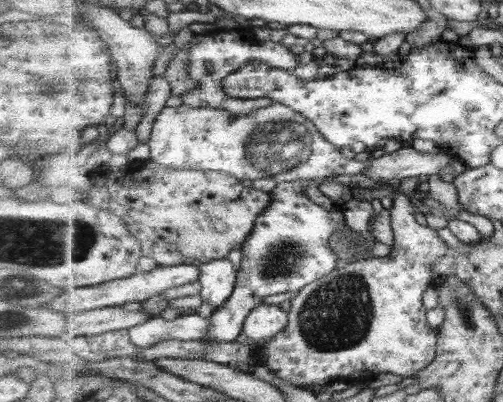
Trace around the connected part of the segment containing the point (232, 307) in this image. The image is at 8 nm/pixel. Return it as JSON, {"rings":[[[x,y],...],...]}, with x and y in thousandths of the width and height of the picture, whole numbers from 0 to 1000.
{"rings":[[[616,445],[559,453],[539,475],[539,510],[531,515],[531,525],[523,535],[515,535],[509,545],[501,582],[479,614],[481,644],[473,669],[473,697],[467,719],[459,739],[425,774],[419,789],[417,826],[400,846],[408,846],[417,856],[471,848],[471,838],[483,823],[493,784],[523,756],[527,739],[571,729],[571,724],[588,734],[606,711],[640,689],[650,689],[684,657],[684,649],[674,644],[674,634],[662,624],[662,614],[654,602],[662,585],[672,585],[674,575],[682,575],[686,565],[692,565],[682,517],[674,525],[654,525],[642,510],[630,510],[606,480],[614,455],[618,455]]]}

